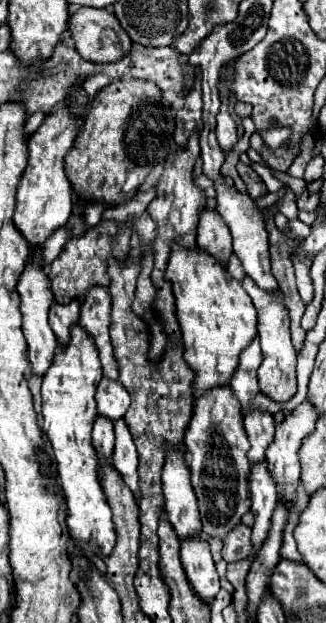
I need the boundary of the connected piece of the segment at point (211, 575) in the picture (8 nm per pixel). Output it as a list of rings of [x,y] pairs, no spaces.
[[[203,537],[203,539],[193,539],[193,543],[181,543],[179,559],[195,595],[199,595],[199,599],[207,605],[213,603],[219,591],[219,575],[211,559],[207,539]]]

